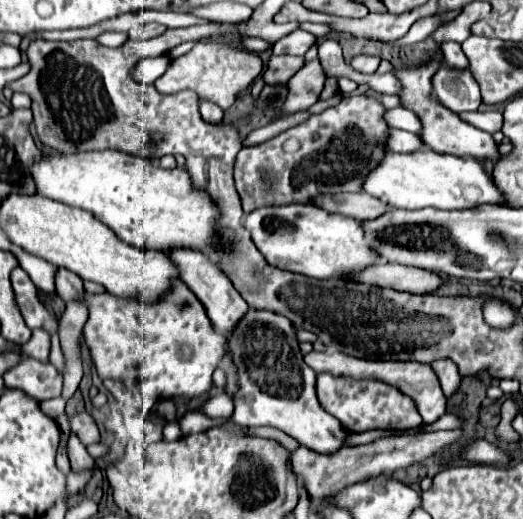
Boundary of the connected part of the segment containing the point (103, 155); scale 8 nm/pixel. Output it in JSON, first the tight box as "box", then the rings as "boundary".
{"box":[31,149,215,251],"boundary":[[[115,149],[43,153],[43,157],[31,165],[31,177],[39,195],[85,209],[111,227],[127,245],[163,251],[169,247],[207,249],[215,243],[215,237],[211,237],[215,203],[207,193],[199,193],[191,187],[191,179],[181,167],[161,169],[149,159]]]}

